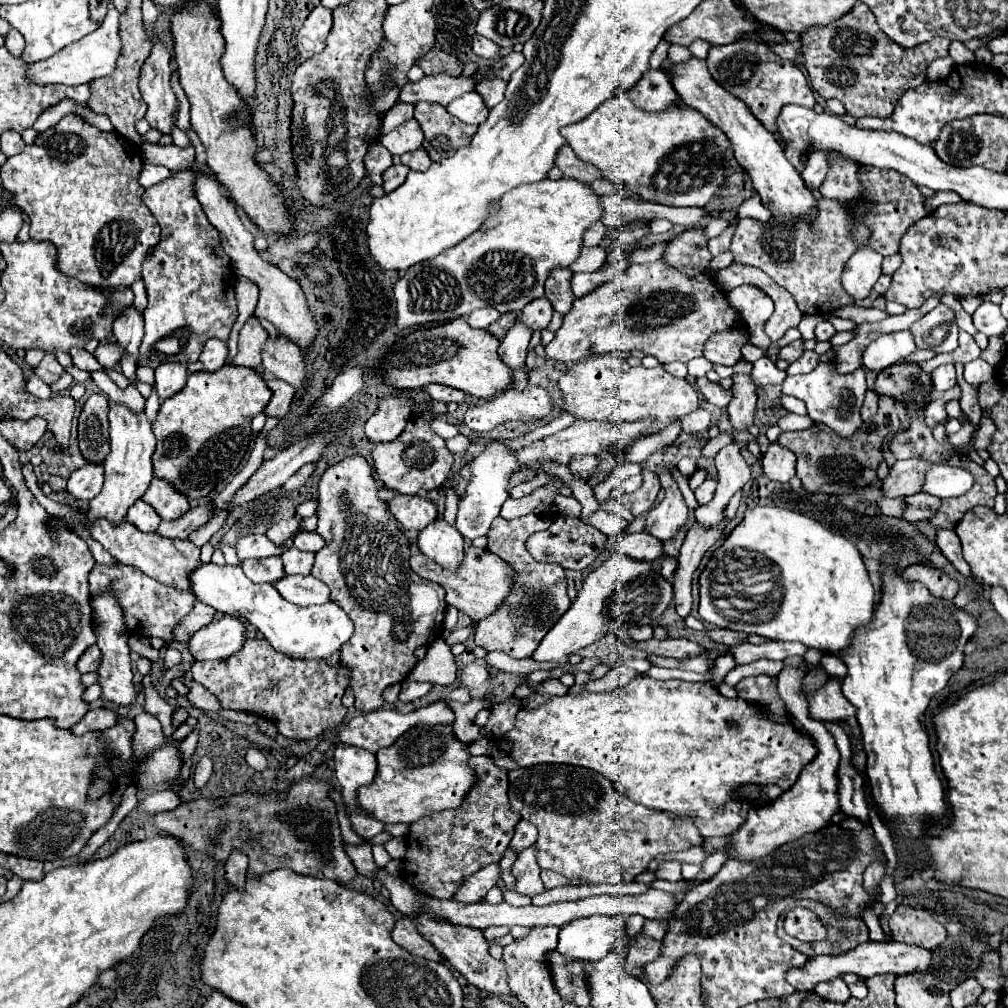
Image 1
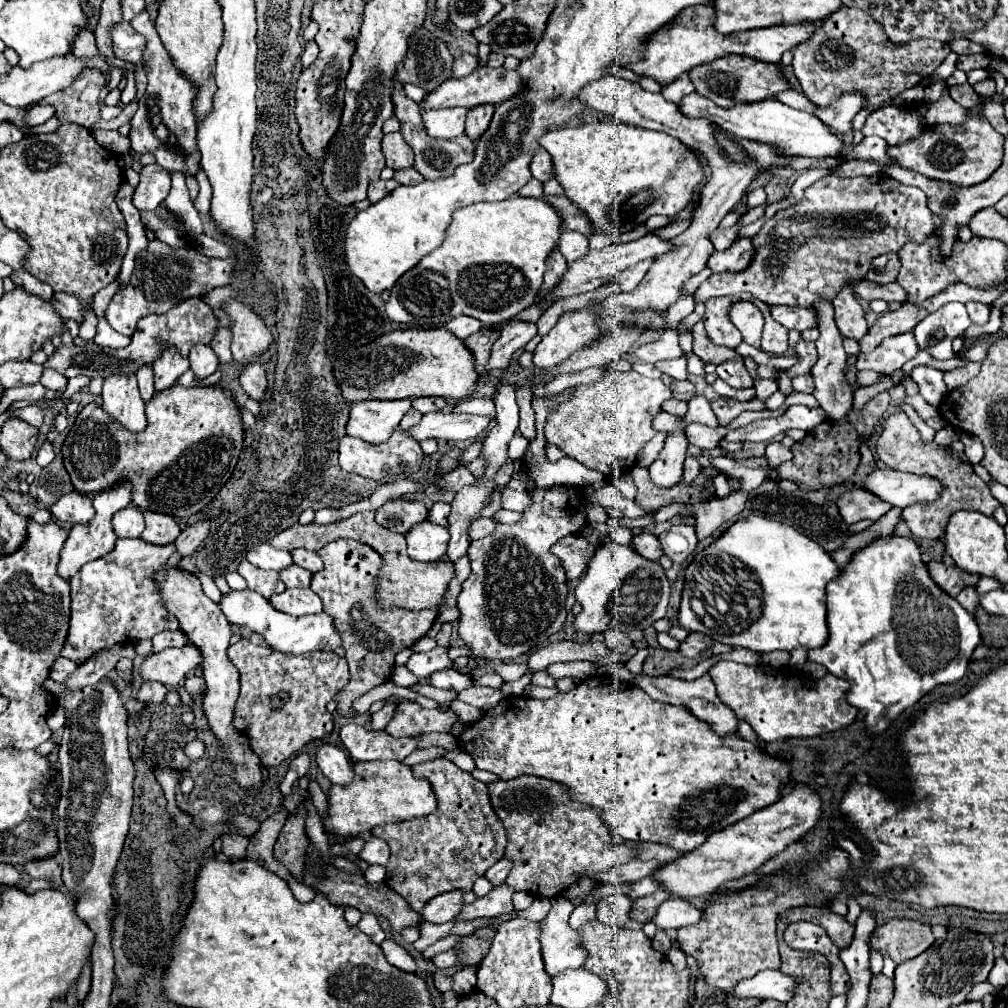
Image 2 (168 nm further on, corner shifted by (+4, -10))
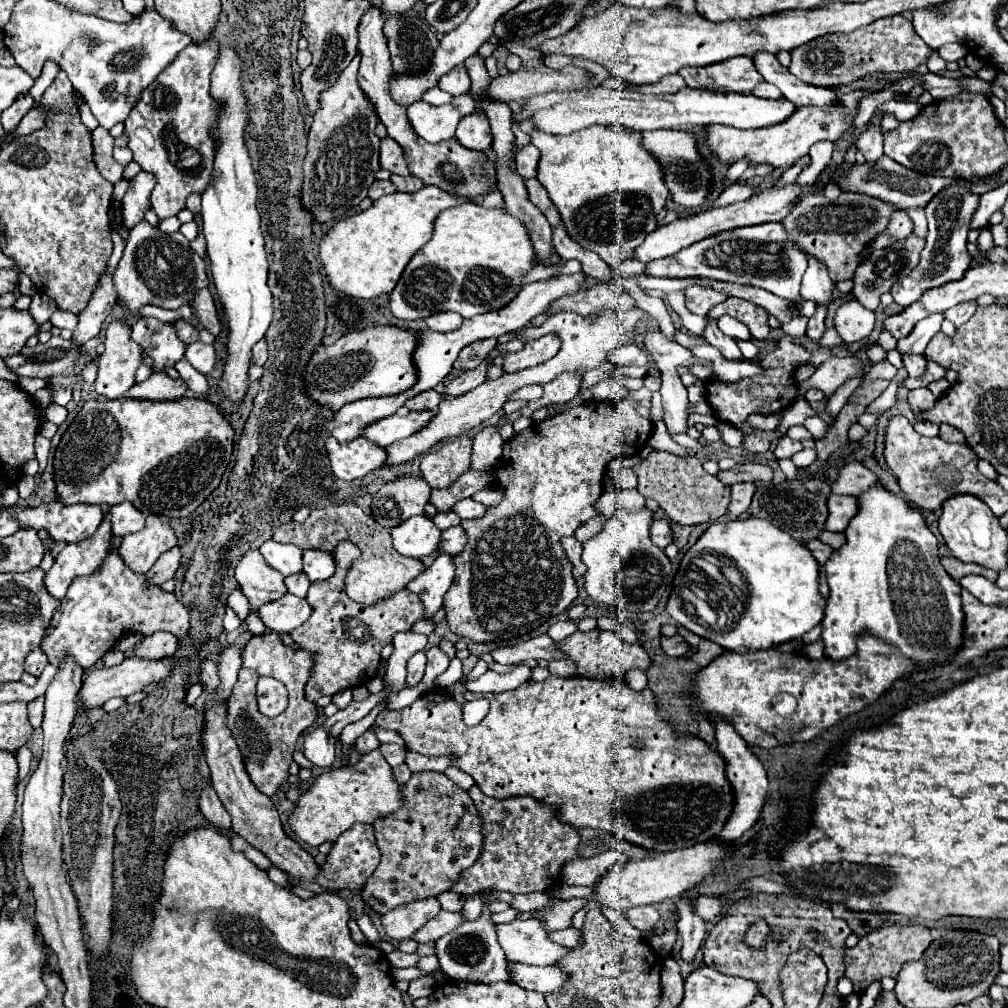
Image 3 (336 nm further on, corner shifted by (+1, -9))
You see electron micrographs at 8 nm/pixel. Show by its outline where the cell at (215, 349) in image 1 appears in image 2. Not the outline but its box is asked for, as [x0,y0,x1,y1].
[188,344,218,378]

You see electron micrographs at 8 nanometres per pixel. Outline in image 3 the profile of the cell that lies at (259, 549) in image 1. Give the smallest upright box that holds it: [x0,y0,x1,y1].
[259,541,303,575]

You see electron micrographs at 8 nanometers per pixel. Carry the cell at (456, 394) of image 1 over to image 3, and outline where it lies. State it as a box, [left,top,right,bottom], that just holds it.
[405,391,441,411]

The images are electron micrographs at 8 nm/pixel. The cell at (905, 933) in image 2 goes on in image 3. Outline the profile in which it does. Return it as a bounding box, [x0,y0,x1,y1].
[845,925,933,993]

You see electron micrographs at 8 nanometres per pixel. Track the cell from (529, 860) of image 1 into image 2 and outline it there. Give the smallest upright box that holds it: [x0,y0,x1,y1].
[454,886,514,920]

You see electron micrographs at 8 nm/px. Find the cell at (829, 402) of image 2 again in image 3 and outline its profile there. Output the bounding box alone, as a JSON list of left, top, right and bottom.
[801,259,833,305]

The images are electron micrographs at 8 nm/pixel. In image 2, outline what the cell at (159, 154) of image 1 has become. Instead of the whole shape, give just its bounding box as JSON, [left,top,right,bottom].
[134,166,170,210]

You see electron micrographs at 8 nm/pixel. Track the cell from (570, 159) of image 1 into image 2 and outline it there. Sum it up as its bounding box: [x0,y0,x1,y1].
[530,148,554,182]

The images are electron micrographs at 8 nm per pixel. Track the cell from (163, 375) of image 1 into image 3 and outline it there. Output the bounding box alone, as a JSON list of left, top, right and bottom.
[131,317,185,371]

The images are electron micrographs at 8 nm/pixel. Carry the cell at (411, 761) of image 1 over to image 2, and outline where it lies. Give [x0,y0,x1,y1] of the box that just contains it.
[324,760,436,836]

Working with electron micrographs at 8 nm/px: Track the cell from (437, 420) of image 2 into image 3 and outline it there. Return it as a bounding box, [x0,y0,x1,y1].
[363,411,435,445]

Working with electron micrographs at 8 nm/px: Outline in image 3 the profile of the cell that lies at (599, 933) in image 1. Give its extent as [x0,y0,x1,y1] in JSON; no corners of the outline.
[499,919,569,965]

